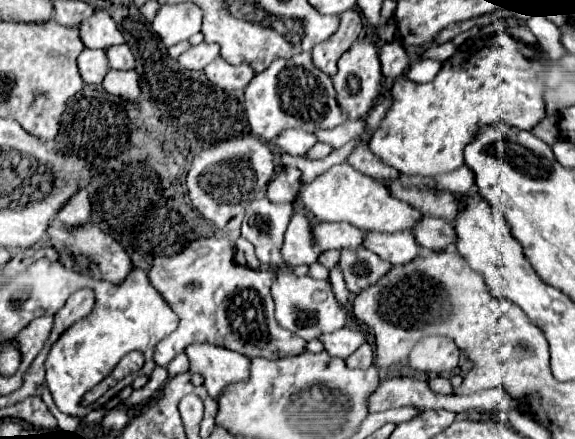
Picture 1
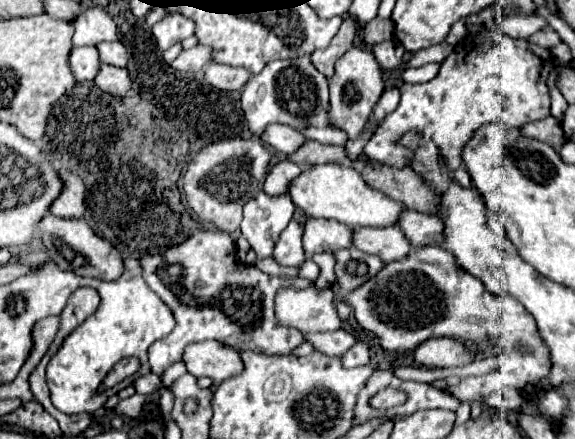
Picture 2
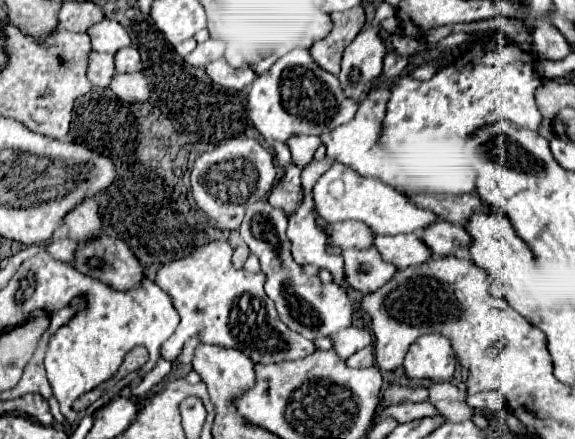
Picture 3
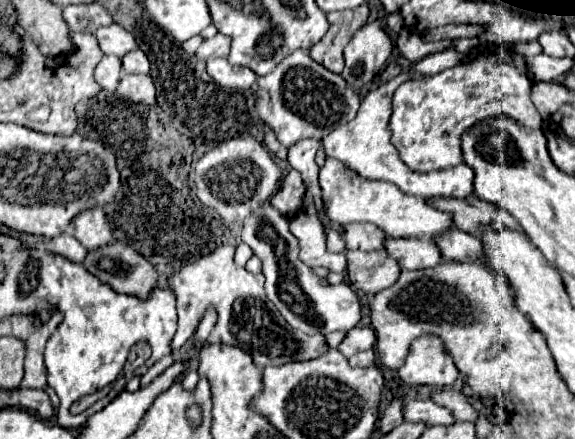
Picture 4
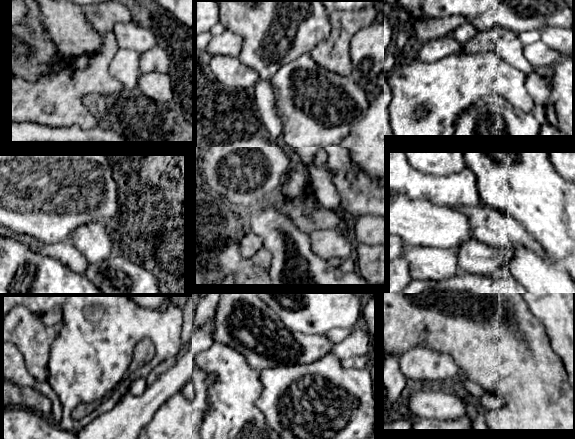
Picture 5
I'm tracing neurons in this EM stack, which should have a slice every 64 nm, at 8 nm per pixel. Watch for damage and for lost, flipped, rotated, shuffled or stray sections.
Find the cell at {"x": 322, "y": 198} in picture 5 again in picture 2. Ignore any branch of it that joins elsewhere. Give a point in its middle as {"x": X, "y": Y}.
{"x": 287, "y": 140}

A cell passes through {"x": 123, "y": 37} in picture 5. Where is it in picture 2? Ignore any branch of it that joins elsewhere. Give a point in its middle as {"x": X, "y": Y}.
{"x": 91, "y": 30}

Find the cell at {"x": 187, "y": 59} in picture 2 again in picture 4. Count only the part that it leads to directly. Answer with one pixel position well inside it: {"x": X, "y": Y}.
{"x": 219, "y": 46}

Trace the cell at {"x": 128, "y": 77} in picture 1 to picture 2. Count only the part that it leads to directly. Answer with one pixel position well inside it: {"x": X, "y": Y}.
{"x": 116, "y": 82}

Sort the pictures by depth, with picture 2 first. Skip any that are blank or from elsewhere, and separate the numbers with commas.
2, 1, 3, 4, 5

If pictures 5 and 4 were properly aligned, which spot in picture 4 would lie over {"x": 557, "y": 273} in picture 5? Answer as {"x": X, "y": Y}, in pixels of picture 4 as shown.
{"x": 550, "y": 267}

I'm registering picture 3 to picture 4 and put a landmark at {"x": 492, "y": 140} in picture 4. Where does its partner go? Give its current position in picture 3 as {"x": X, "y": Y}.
{"x": 492, "y": 140}

